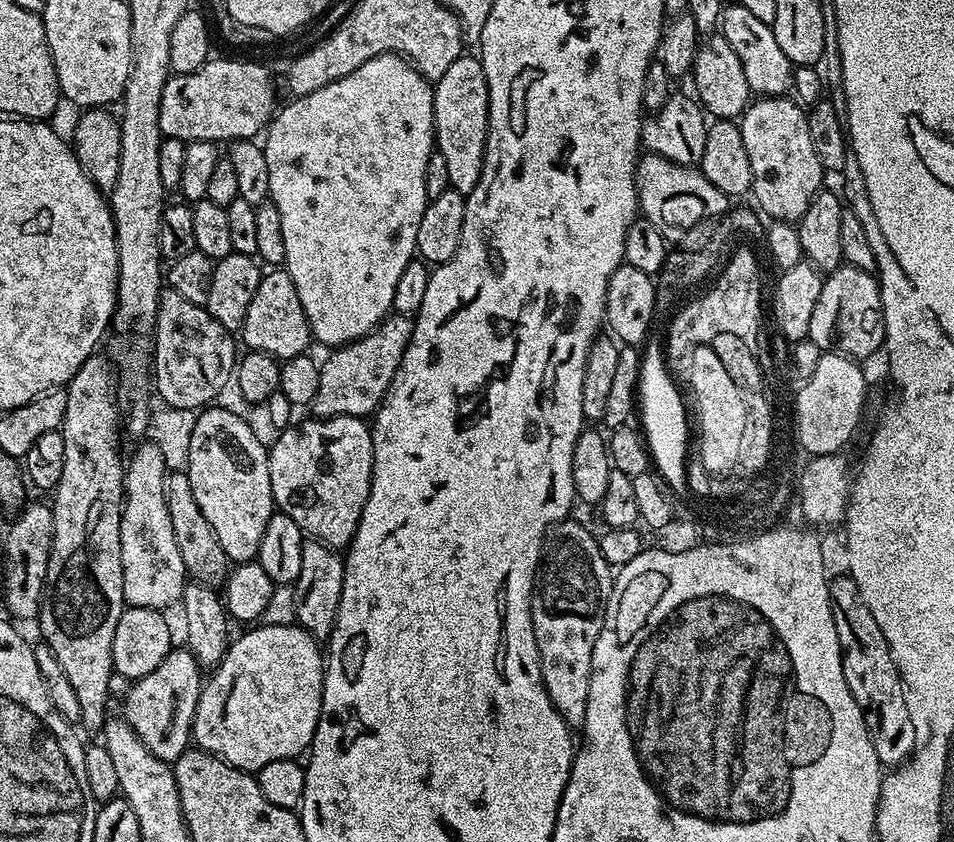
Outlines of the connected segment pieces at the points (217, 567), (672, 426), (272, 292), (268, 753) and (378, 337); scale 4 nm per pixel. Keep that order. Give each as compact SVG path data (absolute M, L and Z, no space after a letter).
M169 471L164 480L167 513L170 514L171 527L174 529L175 541L187 575L197 584L219 589L228 579L230 561L226 550L222 550L222 546L218 543L214 530L210 530L206 514L202 514L198 502L194 502L194 490L190 490L187 471Z
M659 343L651 344L643 349L640 361L638 420L640 416L639 423L642 425L644 439L648 441L650 460L655 471L669 489L683 489L686 484L684 451L688 448L688 420L684 417L684 400L680 396L672 396L676 392L676 384L668 373L670 364L666 359L665 349Z
M268 270L261 275L258 290L254 290L254 299L250 302L250 310L246 310L243 336L251 351L265 352L281 362L309 351L308 344L313 343L312 331L287 271Z
M261 623L259 626L252 626L249 632L244 632L240 637L233 639L228 646L228 653L222 658L222 662L207 677L206 683L200 689L198 706L192 719L192 740L195 747L202 752L209 752L220 760L226 761L230 766L240 768L244 772L257 773L262 766L267 766L269 762L279 760L290 760L299 757L309 751L312 739L316 733L316 727L320 721L320 711L322 710L322 694L324 693L324 665L326 663L325 653L316 639L301 628L299 624L287 624L286 626L274 626L273 624Z
M389 314L376 325L372 331L362 338L353 340L350 344L342 344L339 348L333 348L327 353L328 357L320 364L320 377L318 378L318 394L314 394L310 405L311 415L316 418L326 416L359 416L361 418L375 413L379 408L381 400L388 392L390 382L398 370L398 366L404 357L406 346L412 337L412 325L414 323L411 316L398 316Z

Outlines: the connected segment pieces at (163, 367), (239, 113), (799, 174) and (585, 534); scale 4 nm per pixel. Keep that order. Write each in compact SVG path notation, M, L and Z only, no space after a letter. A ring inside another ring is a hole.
M165 287L160 294L158 310L156 311L156 330L154 333L154 392L170 407L182 410L200 410L211 405L212 400L223 390L234 376L238 363L238 351L233 333L224 327L208 313L207 307L194 302L186 302L178 290Z
M211 57L188 75L171 75L162 90L160 103L161 137L174 140L234 141L255 139L271 123L278 96L267 70L256 60Z
M765 96L756 98L749 103L739 117L742 143L746 146L746 154L750 157L752 171L751 195L756 196L759 211L773 221L798 222L802 214L810 206L817 192L821 191L826 171L815 153L813 139L810 136L810 126L805 109L795 99L788 96Z
M573 518L553 524L544 542L532 594L532 625L540 655L540 678L554 710L569 726L583 725L590 694L594 642L612 593L614 568L602 558L600 541Z

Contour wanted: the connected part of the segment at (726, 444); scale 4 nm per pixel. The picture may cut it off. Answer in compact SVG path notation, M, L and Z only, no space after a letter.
M711 343L693 347L688 362L688 384L696 399L696 416L700 419L700 460L703 471L730 470L738 462L742 434L746 429L747 406L740 388L734 386L726 366L722 366L718 354L714 354Z

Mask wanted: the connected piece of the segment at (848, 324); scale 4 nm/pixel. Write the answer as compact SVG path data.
M853 264L840 267L824 276L822 294L814 305L808 339L819 346L821 353L838 352L842 356L861 358L878 353L884 346L884 315L880 282L873 273L858 270Z

